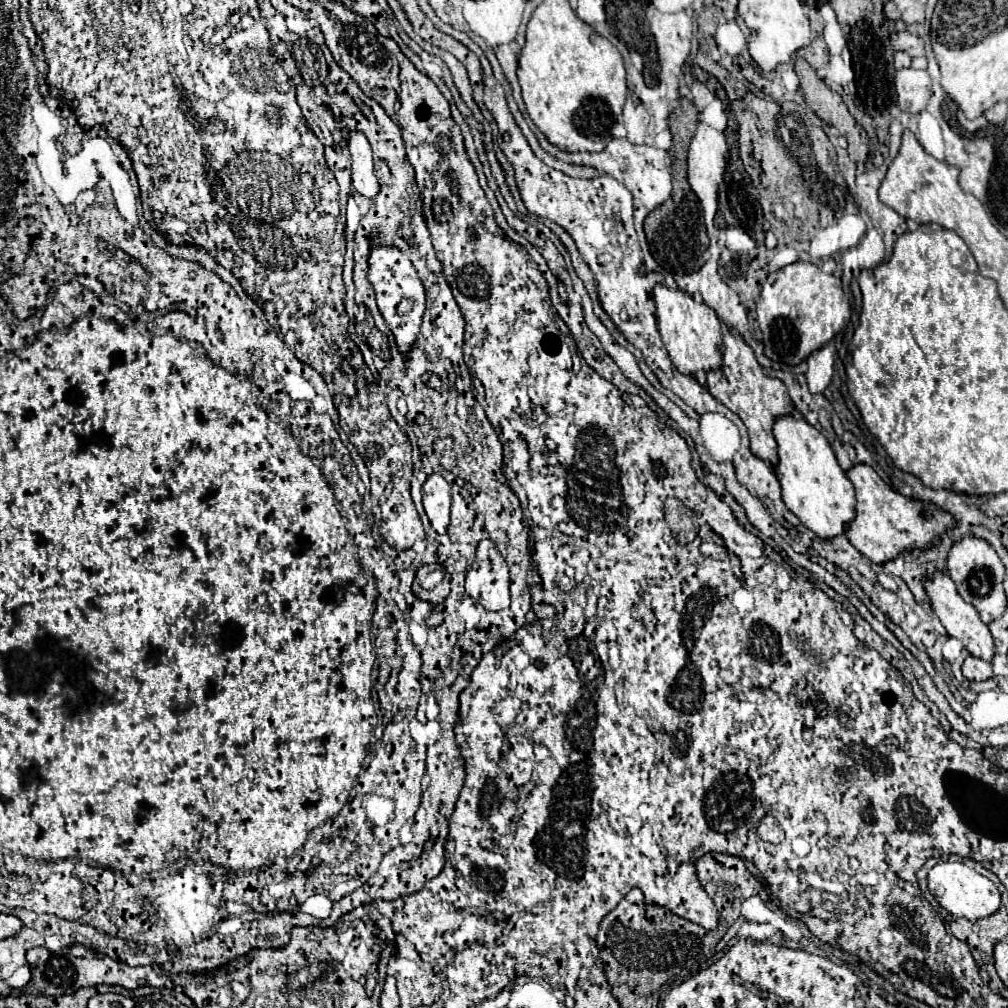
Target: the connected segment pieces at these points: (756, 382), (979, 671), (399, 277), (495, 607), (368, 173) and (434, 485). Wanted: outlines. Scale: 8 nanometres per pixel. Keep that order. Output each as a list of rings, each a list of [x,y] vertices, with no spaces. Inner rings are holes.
[[[724,331],[724,367],[708,371],[708,391],[744,421],[750,435],[750,451],[768,465],[776,465],[778,447],[772,435],[772,425],[776,423],[776,419],[792,415],[794,407],[788,397],[786,385],[780,379],[772,379],[762,373],[754,351],[744,343],[740,335]]]
[[[970,655],[962,665],[962,673],[968,681],[986,681],[992,677],[992,665]]]
[[[376,245],[370,249],[368,255],[368,281],[374,287],[378,309],[392,331],[398,351],[408,353],[412,345],[416,343],[416,335],[420,333],[422,325],[422,315],[424,315],[424,305],[426,305],[426,295],[424,295],[424,285],[416,273],[416,267],[408,257],[396,249],[396,245]]]
[[[482,539],[474,563],[466,573],[466,593],[488,611],[500,611],[510,605],[509,568],[494,541]]]
[[[350,131],[348,147],[352,153],[352,185],[360,195],[372,199],[380,191],[380,183],[374,175],[370,143],[362,133]]]
[[[432,473],[426,483],[422,485],[422,505],[424,511],[435,529],[435,531],[443,535],[446,533],[450,524],[451,502],[450,483],[440,475],[440,473]]]

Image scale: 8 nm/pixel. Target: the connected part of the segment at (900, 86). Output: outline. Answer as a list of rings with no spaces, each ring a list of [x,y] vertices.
[[[900,69],[894,77],[898,107],[906,113],[920,113],[926,109],[930,99],[930,75],[916,69]]]

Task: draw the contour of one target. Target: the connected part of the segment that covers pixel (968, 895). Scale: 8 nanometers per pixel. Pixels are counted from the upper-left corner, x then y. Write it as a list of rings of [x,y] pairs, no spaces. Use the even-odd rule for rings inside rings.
[[[952,861],[936,863],[928,871],[928,889],[934,895],[934,899],[948,913],[952,913],[954,917],[966,917],[968,921],[978,921],[982,917],[988,917],[988,915],[996,913],[998,907],[1000,907],[998,887],[990,879],[986,879],[984,875],[966,867],[964,863],[952,863]]]

